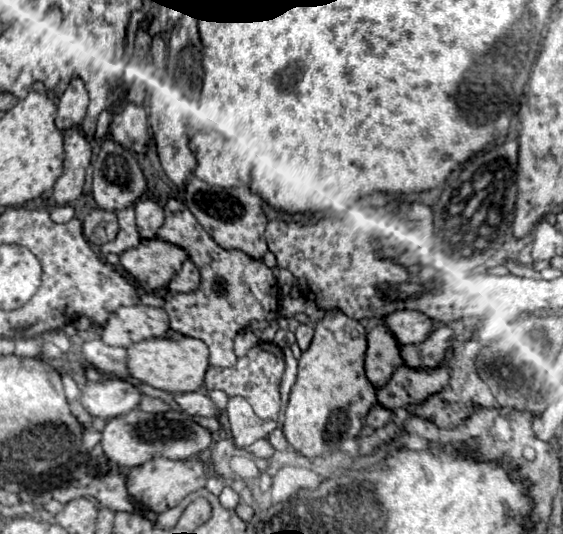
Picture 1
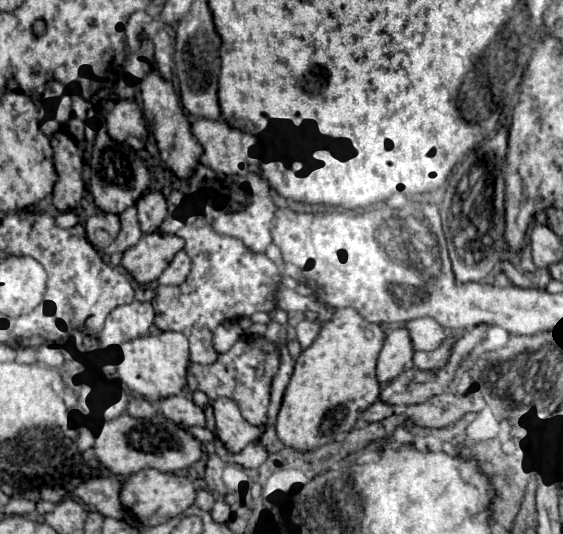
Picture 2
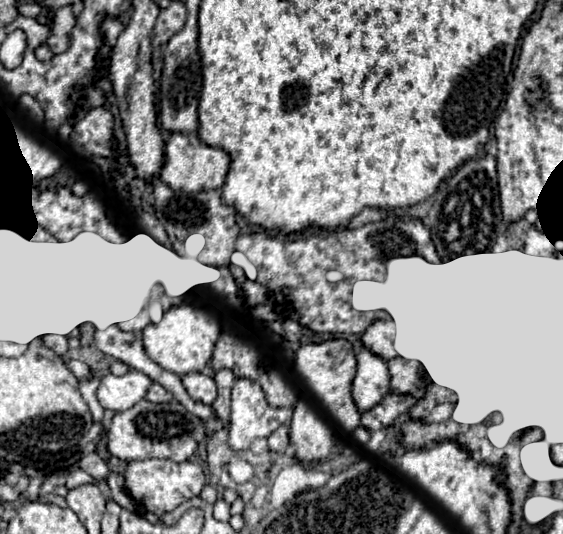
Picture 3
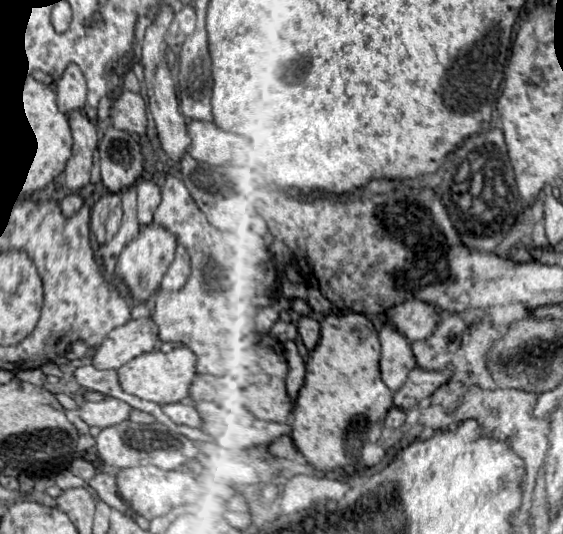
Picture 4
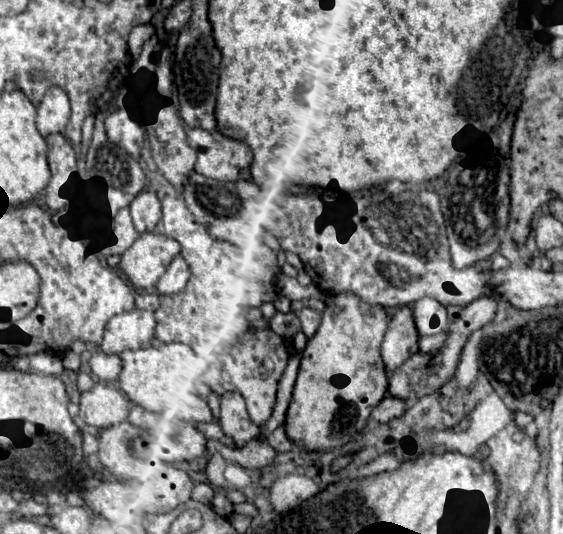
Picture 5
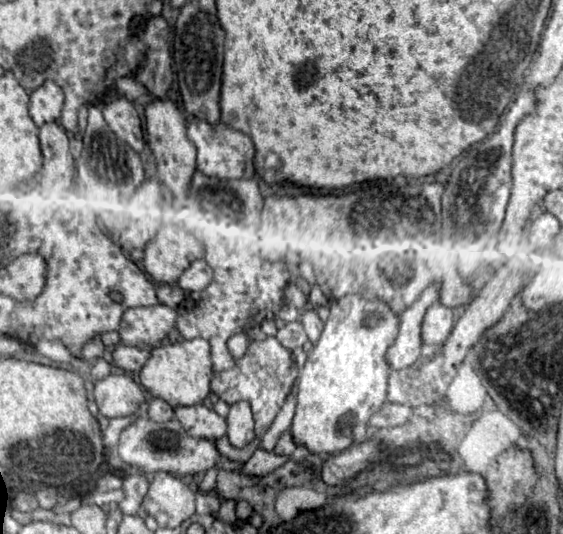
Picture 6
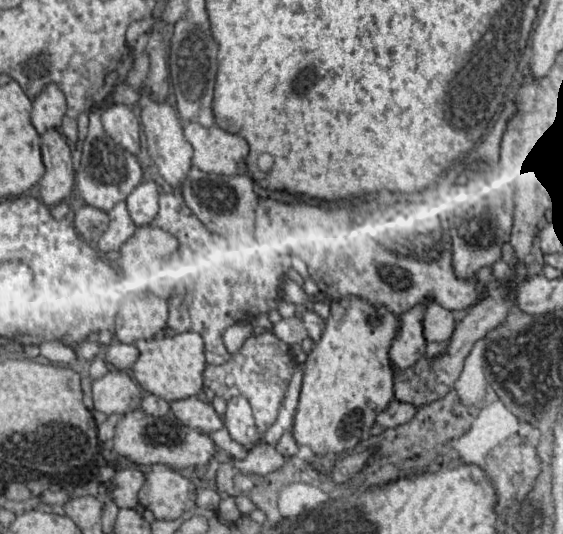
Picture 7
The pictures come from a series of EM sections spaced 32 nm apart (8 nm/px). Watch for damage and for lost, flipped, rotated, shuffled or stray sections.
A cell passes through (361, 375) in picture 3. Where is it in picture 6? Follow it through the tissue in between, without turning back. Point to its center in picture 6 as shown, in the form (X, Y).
(404, 351)

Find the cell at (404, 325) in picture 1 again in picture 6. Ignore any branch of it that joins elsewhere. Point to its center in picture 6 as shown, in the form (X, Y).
(437, 325)

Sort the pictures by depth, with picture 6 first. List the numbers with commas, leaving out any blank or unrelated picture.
6, 7, 5, 2, 1, 4, 3

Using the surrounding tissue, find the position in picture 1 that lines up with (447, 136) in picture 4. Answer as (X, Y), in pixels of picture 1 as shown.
(456, 151)

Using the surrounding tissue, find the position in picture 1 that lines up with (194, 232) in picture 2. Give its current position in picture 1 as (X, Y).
(198, 242)

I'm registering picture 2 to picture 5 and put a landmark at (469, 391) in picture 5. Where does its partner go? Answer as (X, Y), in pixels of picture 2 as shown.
(462, 405)

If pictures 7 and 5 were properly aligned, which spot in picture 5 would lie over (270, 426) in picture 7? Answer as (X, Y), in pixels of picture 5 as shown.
(265, 419)

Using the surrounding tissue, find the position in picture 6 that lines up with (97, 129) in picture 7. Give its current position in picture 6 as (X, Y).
(97, 121)

